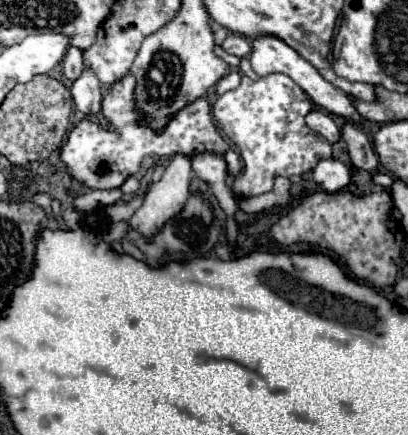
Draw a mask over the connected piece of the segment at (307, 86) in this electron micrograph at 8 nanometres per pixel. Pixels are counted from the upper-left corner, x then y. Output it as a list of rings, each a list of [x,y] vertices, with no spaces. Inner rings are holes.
[[[256,36],[252,40],[252,54],[250,54],[250,64],[252,64],[252,70],[258,74],[258,76],[268,76],[268,74],[274,74],[274,72],[280,72],[280,74],[286,74],[290,76],[308,96],[310,100],[320,106],[320,108],[326,108],[328,112],[332,114],[338,114],[338,116],[344,116],[344,118],[350,118],[350,120],[360,120],[356,108],[352,106],[352,100],[348,98],[348,94],[344,94],[340,88],[332,86],[328,80],[324,80],[318,70],[306,62],[294,48],[290,48],[284,40],[276,38],[276,36]]]

